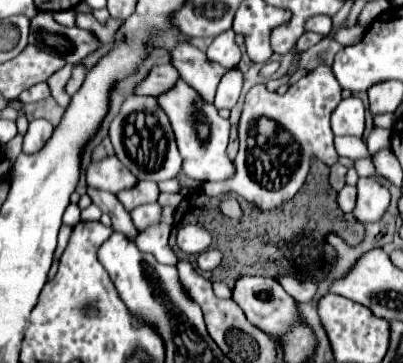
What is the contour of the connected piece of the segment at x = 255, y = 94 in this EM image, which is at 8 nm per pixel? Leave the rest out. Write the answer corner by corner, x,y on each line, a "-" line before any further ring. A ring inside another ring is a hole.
319,65
315,71
307,73
305,77
301,77
295,85
291,85
287,89
287,93
279,95
279,93
269,93
265,89
265,85
255,85
251,87
251,91
245,95
245,105
243,105
243,113
237,125
237,133
239,133
239,153
233,161
235,165
235,173
233,177
225,179
225,181
215,181
215,183
205,183
203,189
207,195
217,197
217,195
225,195
229,191
237,193
239,197
243,197
245,201
257,205
259,209
273,209
281,203
287,203
295,197
295,193
301,189
301,185
305,183
305,177
309,173
309,159
317,157
327,165
337,163
337,151
333,147
333,131
329,127
329,117
335,109
335,105
341,101
341,87
337,83
337,79
331,73
331,67
-
259,119
269,119
269,127
277,127
277,135
275,135
275,147
271,147
267,153
265,151
265,131
259,125
-
253,133
259,135
259,139
253,139

